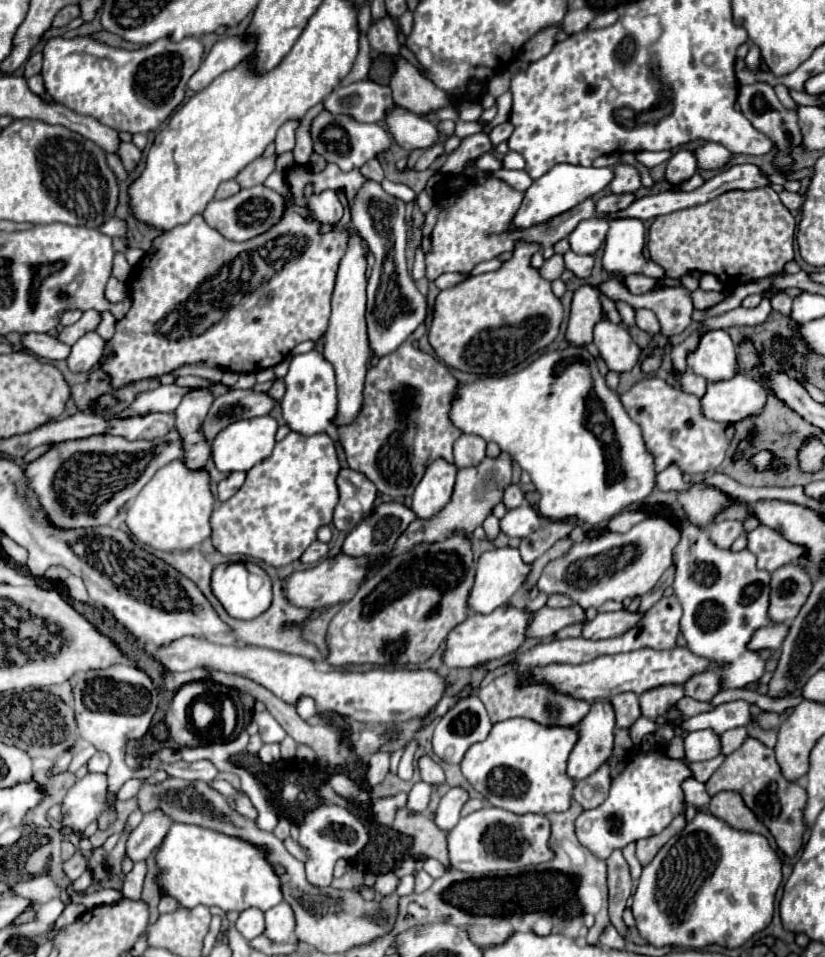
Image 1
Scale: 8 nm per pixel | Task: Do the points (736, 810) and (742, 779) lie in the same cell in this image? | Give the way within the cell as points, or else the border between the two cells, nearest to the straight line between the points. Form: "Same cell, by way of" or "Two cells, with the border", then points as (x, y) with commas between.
Two cells, with the border (711, 798), (722, 791), (738, 793), (744, 800), (744, 805), (768, 828), (768, 831), (770, 831), (775, 839), (774, 843)

